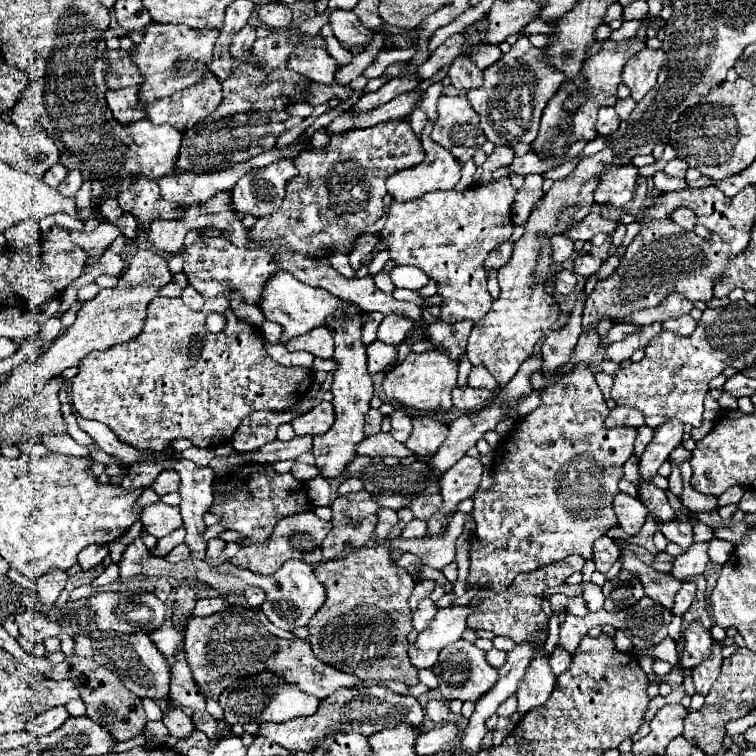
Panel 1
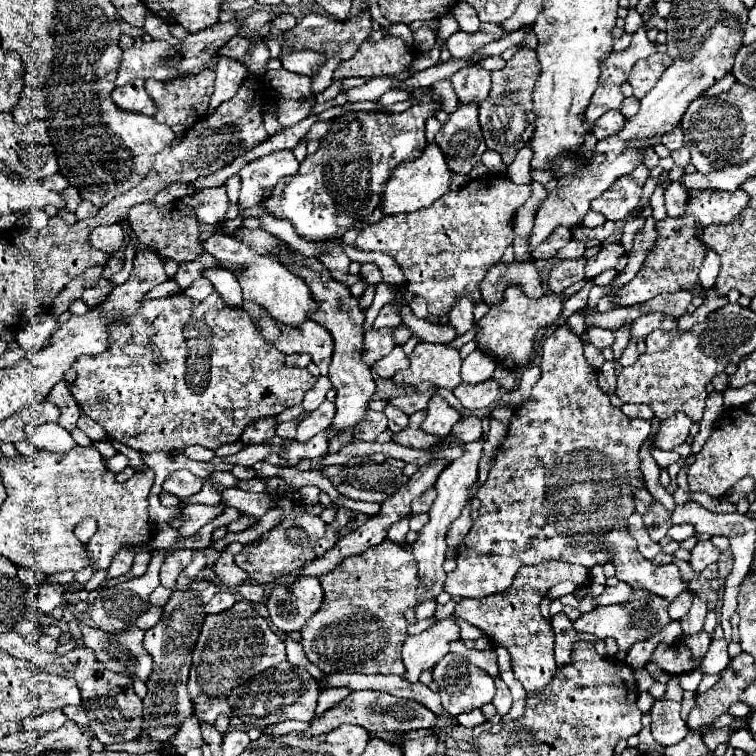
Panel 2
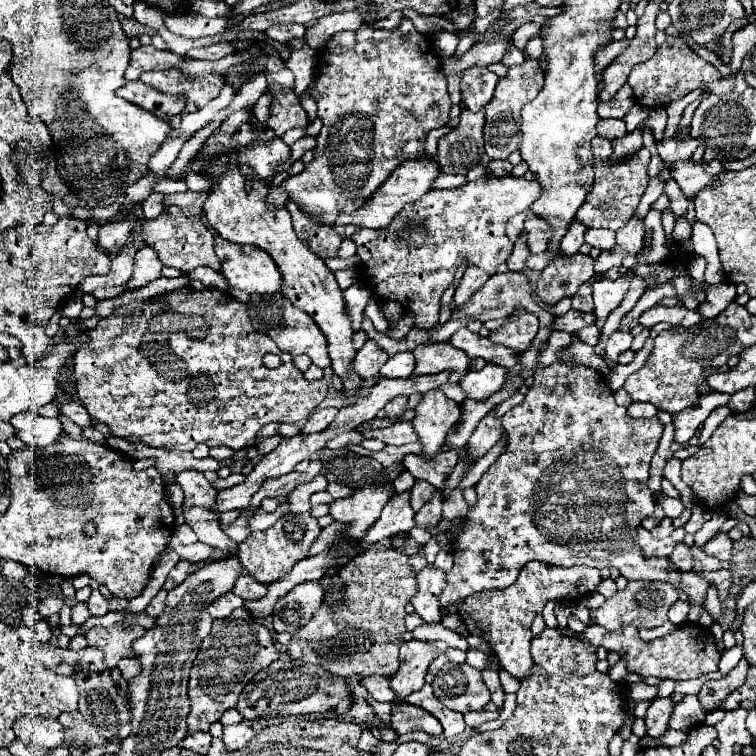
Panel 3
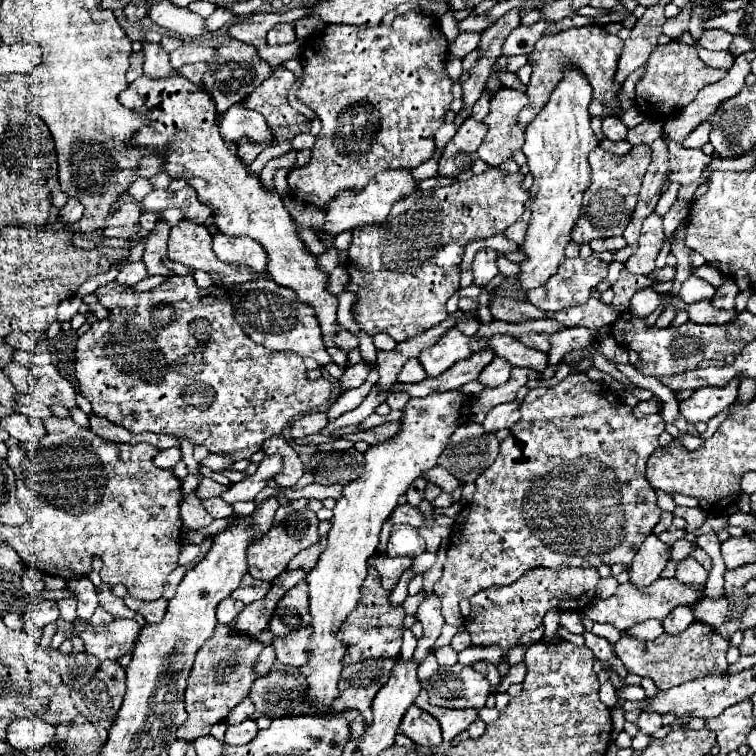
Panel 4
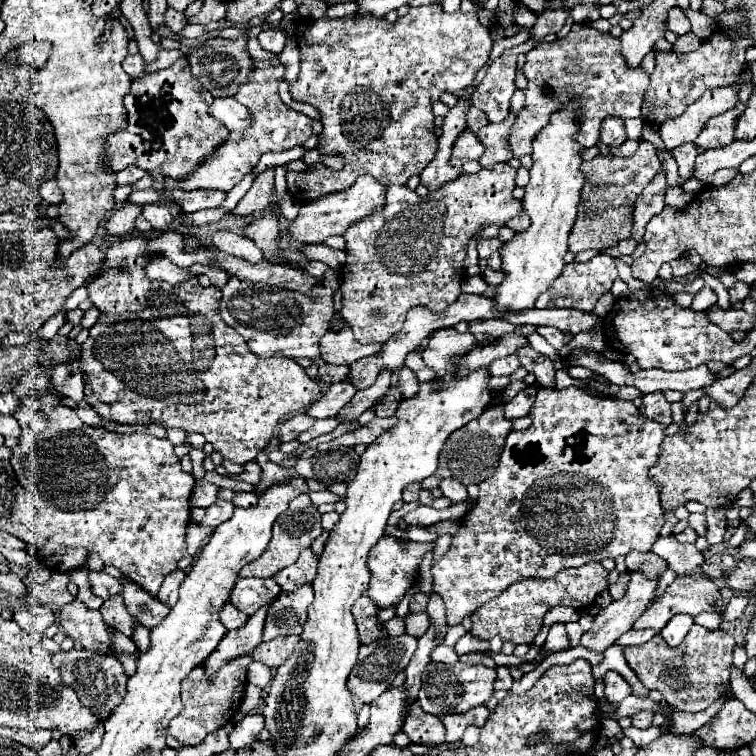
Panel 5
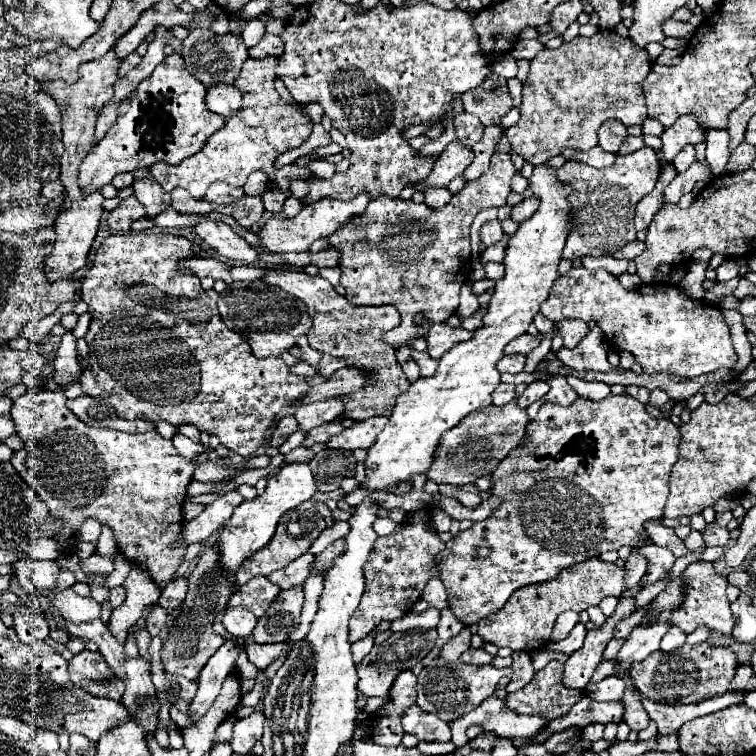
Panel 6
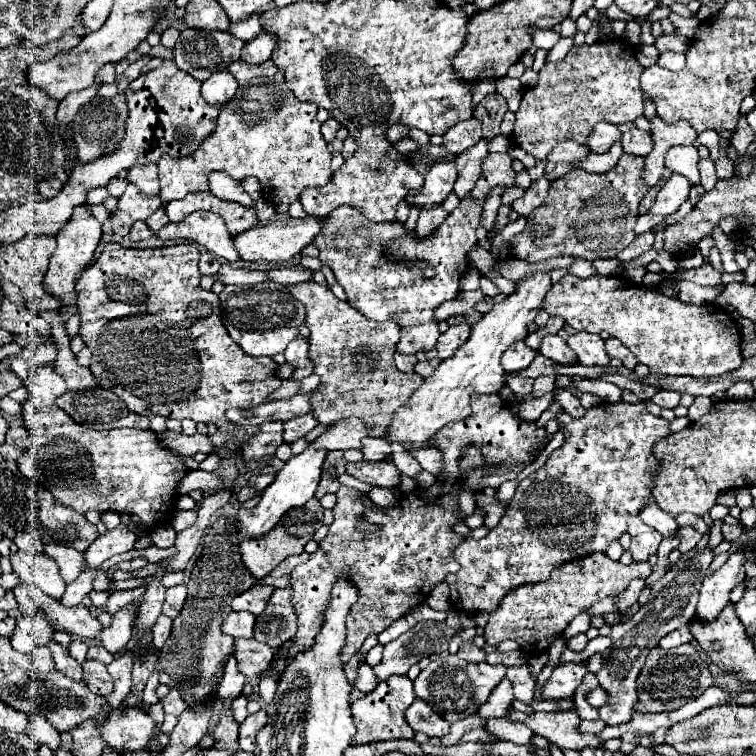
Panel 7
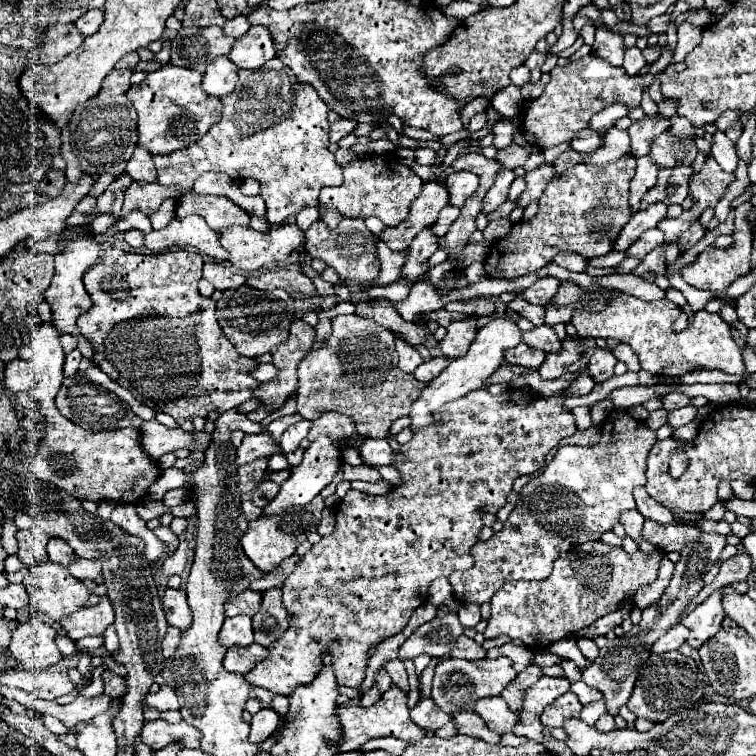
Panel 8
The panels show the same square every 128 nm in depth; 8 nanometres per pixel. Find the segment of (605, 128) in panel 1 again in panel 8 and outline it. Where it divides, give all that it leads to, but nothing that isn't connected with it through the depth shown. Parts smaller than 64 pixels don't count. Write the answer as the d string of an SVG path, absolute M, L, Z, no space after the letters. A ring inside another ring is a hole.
M584 128L572 138L570 146L580 154L590 154L602 146L602 136L598 132L592 132L590 128Z

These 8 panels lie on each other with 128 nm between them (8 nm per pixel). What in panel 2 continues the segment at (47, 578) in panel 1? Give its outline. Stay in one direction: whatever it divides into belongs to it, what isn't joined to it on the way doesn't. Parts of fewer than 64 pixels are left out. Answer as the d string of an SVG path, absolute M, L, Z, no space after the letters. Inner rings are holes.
M52 582L42 584L40 594L38 594L38 608L44 614L50 614L58 604L62 604L62 586L52 584Z

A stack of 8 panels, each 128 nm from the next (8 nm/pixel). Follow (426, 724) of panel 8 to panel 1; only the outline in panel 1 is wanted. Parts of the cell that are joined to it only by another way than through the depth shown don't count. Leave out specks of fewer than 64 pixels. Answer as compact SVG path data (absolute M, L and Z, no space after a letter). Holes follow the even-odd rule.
M372 684L372 686L364 686L364 688L342 688L338 692L334 692L332 696L320 700L320 706L316 710L316 714L312 716L304 716L304 718L296 718L296 720L288 720L284 724L260 724L260 734L258 736L266 736L272 742L284 746L290 752L312 752L328 732L348 732L348 730L358 730L364 736L372 736L384 728L394 728L402 722L418 728L422 726L426 720L424 710L420 706L420 702L414 696L402 696L392 692L386 686L380 684Z

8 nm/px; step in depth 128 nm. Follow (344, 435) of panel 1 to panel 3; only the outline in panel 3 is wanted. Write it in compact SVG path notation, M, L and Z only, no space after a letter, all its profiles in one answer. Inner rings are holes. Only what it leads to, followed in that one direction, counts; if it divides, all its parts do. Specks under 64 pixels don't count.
M230 154L218 156L216 160L208 160L200 164L202 172L216 178L212 188L208 190L208 200L204 202L202 210L206 220L210 220L210 226L226 240L236 244L252 244L262 248L272 256L276 266L282 274L282 286L280 292L300 310L310 314L314 322L320 326L320 330L326 336L328 342L328 354L332 360L332 370L338 374L344 382L346 396L354 396L360 386L362 378L354 372L352 362L356 356L354 344L352 344L352 326L350 318L344 308L344 292L340 290L334 272L326 268L326 264L304 244L294 228L292 220L288 216L286 206L272 206L268 200L268 184L252 184L252 188L244 188L244 174L240 172L240 166L230 166Z

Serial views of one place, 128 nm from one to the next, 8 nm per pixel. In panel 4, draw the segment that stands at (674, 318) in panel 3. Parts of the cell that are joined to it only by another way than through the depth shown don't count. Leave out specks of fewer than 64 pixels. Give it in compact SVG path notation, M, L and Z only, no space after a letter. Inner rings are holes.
M642 288L638 290L632 300L630 300L630 310L632 314L640 316L640 318L646 318L650 316L656 308L660 306L660 294L654 292L652 288ZM674 298L672 308L678 308L678 312L688 310L690 320L696 324L726 324L728 320L736 318L736 310L718 310L712 306L710 300L702 300L688 306L680 298Z

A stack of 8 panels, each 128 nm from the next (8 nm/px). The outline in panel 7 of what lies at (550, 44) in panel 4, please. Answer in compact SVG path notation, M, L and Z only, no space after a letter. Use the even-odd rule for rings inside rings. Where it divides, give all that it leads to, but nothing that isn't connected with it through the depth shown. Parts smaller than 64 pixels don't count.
M596 42L592 46L582 44L574 46L568 56L560 62L548 62L540 70L540 84L536 88L530 88L524 92L524 98L520 102L520 110L516 112L516 126L512 140L532 154L536 160L546 160L548 152L564 140L574 140L578 144L586 144L592 128L598 122L610 122L610 124L620 124L620 122L632 122L638 116L644 114L644 104L642 104L642 88L640 88L640 74L642 66L638 64L634 56L634 48L622 42Z

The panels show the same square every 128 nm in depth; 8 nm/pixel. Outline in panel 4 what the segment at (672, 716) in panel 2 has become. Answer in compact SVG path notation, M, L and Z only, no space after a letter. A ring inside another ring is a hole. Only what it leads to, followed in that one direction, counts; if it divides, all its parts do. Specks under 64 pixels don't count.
M642 712L636 724L638 724L640 732L652 734L652 732L656 732L656 730L662 728L662 716L656 714L656 712Z

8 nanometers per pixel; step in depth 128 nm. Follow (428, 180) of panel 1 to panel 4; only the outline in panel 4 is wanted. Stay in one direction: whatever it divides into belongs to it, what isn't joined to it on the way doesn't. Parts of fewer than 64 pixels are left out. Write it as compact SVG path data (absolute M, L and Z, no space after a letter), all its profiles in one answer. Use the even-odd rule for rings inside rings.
M396 170L396 172L382 172L380 176L374 176L360 192L340 192L340 196L336 196L332 202L328 202L328 206L324 208L326 212L326 222L324 222L324 232L322 234L330 234L330 236L338 236L346 230L354 230L360 224L374 224L374 222L384 222L392 204L396 200L400 200L400 196L406 196L410 192L414 192L418 188L418 184L414 182L410 172L404 170Z

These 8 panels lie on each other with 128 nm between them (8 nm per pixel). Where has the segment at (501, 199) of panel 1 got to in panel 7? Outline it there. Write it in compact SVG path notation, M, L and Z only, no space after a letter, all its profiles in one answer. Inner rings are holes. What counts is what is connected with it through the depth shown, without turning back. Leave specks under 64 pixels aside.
M488 154L482 164L482 176L476 188L466 196L460 206L444 220L444 224L436 230L432 238L416 240L412 234L404 234L404 226L398 222L376 224L370 222L356 208L340 206L332 210L326 218L324 232L316 236L312 242L320 250L322 264L334 270L338 284L344 288L348 296L348 304L356 308L370 320L384 322L396 320L402 330L400 342L396 346L402 354L418 354L434 348L440 332L434 322L434 310L444 302L452 300L460 292L460 278L468 270L466 256L476 246L476 228L480 224L482 204L486 194L496 186L514 184L516 172L512 170L512 158L504 154ZM384 248L392 250L392 256L400 258L400 262L390 262L384 254ZM418 262L426 262L426 266L436 270L432 280L424 280L420 268L414 268Z

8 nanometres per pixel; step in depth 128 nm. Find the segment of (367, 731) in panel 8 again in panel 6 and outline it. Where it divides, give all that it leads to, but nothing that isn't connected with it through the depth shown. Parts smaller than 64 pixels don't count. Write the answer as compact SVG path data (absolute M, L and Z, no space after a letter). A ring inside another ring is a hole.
M406 670L396 676L388 700L384 706L380 706L374 712L358 710L358 724L368 728L368 740L374 744L386 744L386 746L398 746L404 736L402 728L402 714L406 708L416 704L416 676Z

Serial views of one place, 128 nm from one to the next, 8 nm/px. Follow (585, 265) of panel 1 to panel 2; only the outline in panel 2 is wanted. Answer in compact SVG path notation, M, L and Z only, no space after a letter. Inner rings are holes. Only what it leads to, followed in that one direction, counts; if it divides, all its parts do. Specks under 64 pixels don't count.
M614 240L614 242L602 246L600 254L588 260L588 264L586 264L586 276L594 278L594 276L598 276L604 270L614 268L618 264L620 256L624 256L624 246L620 244L620 240Z

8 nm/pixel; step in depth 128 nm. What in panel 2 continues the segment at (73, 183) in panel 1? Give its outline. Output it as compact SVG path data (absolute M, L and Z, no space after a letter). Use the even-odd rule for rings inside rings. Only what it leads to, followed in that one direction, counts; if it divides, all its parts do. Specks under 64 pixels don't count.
M74 186L66 188L66 190L62 192L62 198L64 198L64 202L66 202L66 210L68 210L68 212L74 212L76 206L82 202L80 192L78 192L78 188L74 188Z

